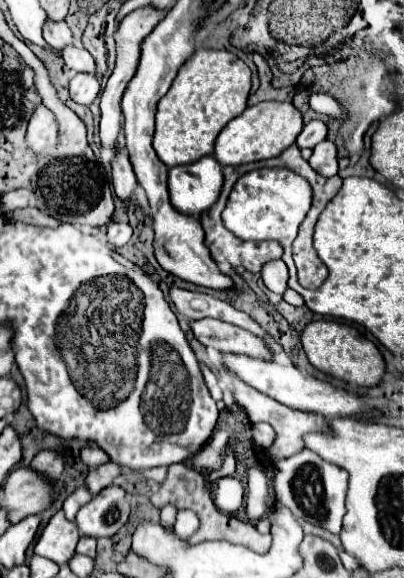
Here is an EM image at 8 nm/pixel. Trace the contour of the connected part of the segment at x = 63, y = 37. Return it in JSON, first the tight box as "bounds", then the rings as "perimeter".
{"bounds":[45,20,75,50],"perimeter":[[[53,20],[45,22],[45,40],[59,50],[75,44],[69,26],[65,22],[53,22]]]}

